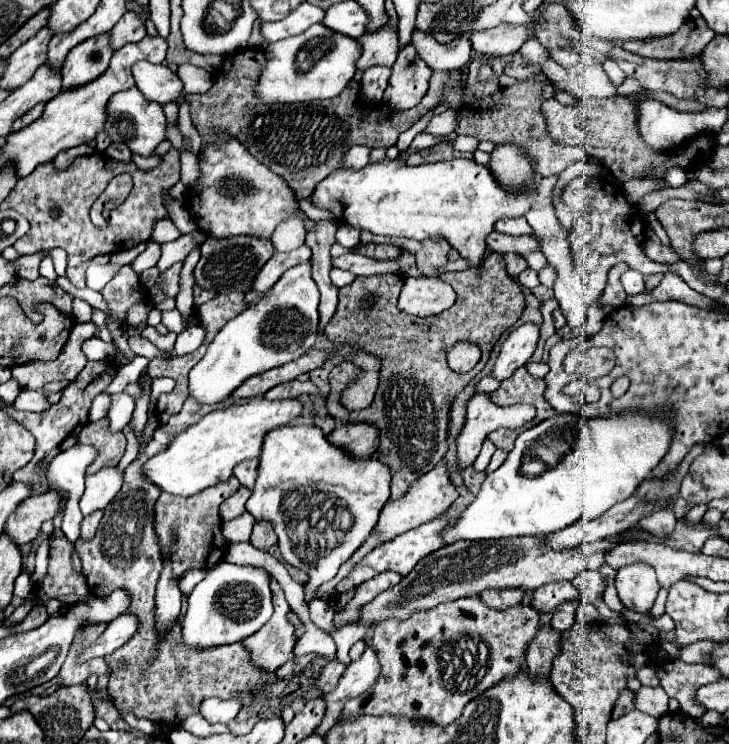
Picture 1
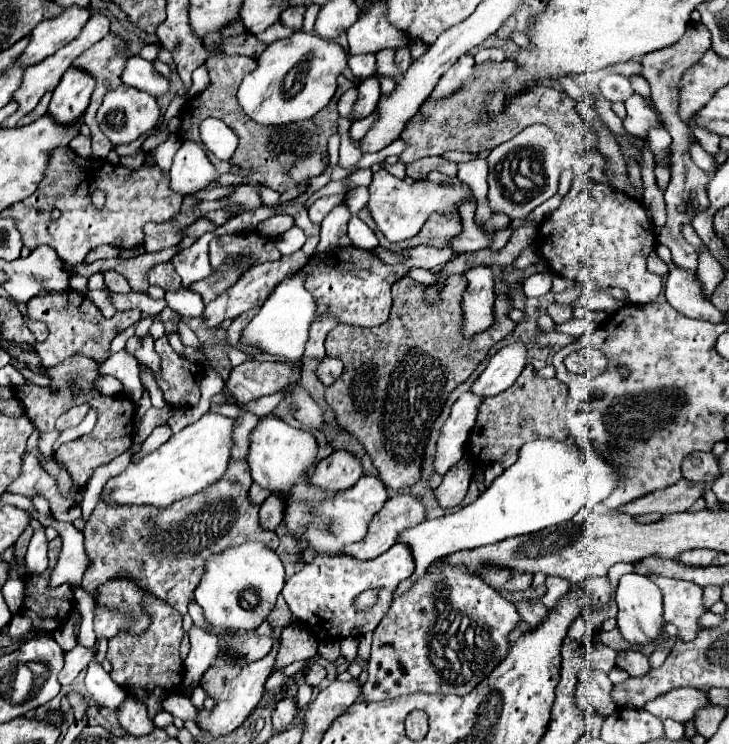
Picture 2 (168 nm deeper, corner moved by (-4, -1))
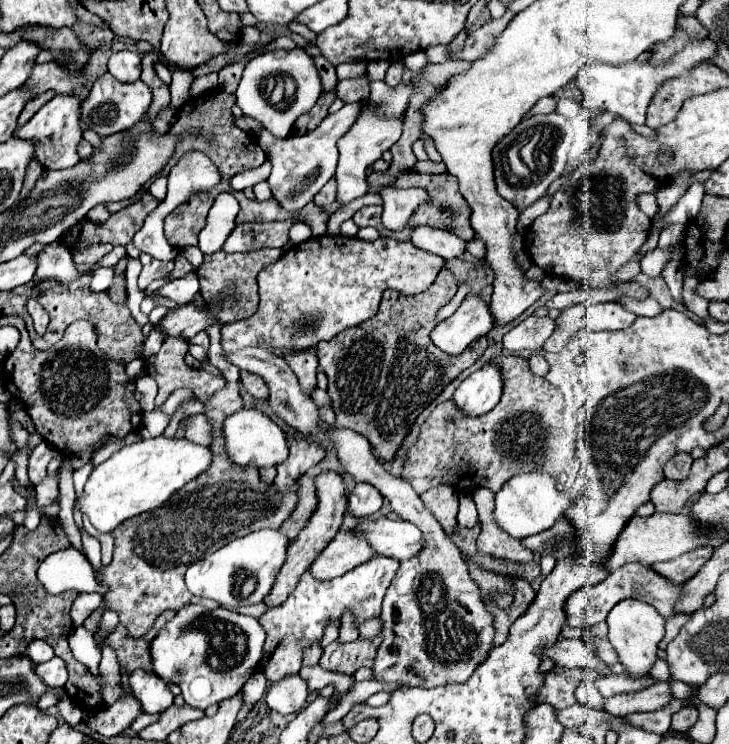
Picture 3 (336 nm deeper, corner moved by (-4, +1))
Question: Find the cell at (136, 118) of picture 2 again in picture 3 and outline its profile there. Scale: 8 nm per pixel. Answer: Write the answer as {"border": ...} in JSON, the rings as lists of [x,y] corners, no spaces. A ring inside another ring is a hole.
{"border":[[[106,72],[100,78],[96,78],[96,82],[90,88],[90,96],[86,100],[82,100],[82,104],[80,104],[80,118],[96,134],[110,136],[110,134],[116,134],[116,132],[132,128],[146,114],[150,102],[152,102],[152,92],[142,80],[124,84],[124,82],[114,80],[114,76],[110,76]]]}

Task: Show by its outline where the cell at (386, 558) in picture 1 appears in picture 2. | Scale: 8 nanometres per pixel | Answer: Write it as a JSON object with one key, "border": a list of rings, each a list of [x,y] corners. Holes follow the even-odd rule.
{"border":[[[402,542],[394,544],[388,552],[380,554],[372,560],[358,560],[354,556],[336,556],[336,558],[324,558],[316,556],[312,562],[308,562],[298,574],[290,576],[282,588],[282,596],[288,602],[290,610],[294,612],[294,622],[308,626],[318,640],[330,638],[360,638],[366,632],[372,632],[392,602],[392,592],[414,572],[414,558],[410,558],[410,550],[402,546]],[[370,588],[380,588],[378,602],[366,610],[356,612],[354,598]]]}

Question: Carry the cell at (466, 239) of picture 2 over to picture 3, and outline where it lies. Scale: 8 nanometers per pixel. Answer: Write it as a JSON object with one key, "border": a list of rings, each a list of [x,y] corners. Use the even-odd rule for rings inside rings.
{"border":[[[430,226],[414,228],[412,234],[410,234],[410,242],[416,248],[422,248],[426,252],[442,256],[444,260],[460,256],[464,252],[464,248],[466,248],[466,242],[460,240],[458,236],[454,236],[452,232],[430,228]]]}

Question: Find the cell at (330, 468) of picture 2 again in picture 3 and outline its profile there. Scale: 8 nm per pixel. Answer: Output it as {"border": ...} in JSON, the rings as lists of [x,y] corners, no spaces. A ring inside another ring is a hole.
{"border":[[[324,472],[316,478],[316,490],[318,490],[318,508],[316,512],[312,514],[308,526],[302,530],[302,534],[292,542],[290,550],[288,550],[288,558],[284,562],[284,566],[280,568],[278,576],[276,576],[276,582],[274,582],[274,588],[270,590],[270,594],[266,596],[264,604],[268,608],[274,608],[274,606],[280,606],[288,594],[294,590],[294,586],[298,584],[298,578],[310,568],[312,560],[326,548],[326,544],[336,536],[336,532],[340,530],[340,524],[342,524],[342,518],[344,518],[344,510],[346,510],[346,494],[344,494],[344,480],[334,474],[334,472]]]}

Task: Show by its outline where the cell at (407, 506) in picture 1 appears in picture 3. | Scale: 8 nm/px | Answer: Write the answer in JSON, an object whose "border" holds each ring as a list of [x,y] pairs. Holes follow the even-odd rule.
{"border":[[[340,528],[336,538],[312,562],[310,572],[312,576],[318,576],[318,580],[332,580],[372,558],[374,550],[362,536]]]}

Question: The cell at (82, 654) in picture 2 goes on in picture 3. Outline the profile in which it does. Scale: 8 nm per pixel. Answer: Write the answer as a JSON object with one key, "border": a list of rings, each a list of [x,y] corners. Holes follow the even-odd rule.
{"border":[[[56,656],[52,660],[48,660],[48,662],[44,662],[44,664],[38,664],[36,674],[48,688],[62,688],[66,684],[66,680],[68,680],[66,664]]]}

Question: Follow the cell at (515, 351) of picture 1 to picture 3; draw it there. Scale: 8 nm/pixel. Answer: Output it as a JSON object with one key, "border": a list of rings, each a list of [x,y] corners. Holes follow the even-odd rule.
{"border":[[[486,364],[478,372],[470,374],[456,392],[452,402],[466,416],[482,416],[490,412],[502,394],[502,374],[494,364]]]}

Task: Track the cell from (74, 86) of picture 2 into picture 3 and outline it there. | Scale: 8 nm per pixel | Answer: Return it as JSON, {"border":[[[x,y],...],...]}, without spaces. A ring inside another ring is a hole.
{"border":[[[56,94],[48,104],[44,104],[34,118],[20,126],[14,136],[20,140],[30,140],[34,144],[34,158],[46,168],[46,170],[60,170],[74,166],[80,158],[76,154],[76,144],[82,140],[82,128],[80,128],[80,100],[68,94]]]}

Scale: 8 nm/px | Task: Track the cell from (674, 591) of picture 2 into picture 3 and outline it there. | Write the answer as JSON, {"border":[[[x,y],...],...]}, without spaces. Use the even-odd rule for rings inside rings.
{"border":[[[638,562],[634,564],[624,564],[622,568],[614,570],[608,574],[606,580],[602,580],[600,584],[592,584],[586,588],[578,588],[578,592],[574,592],[574,596],[568,596],[566,600],[566,624],[568,626],[580,626],[580,628],[592,628],[598,622],[604,622],[608,612],[622,600],[626,598],[634,598],[634,600],[642,600],[646,604],[652,604],[664,618],[674,616],[674,602],[680,596],[682,586],[674,586],[670,584],[666,578],[662,578],[660,574],[656,574],[652,568],[646,568]]]}

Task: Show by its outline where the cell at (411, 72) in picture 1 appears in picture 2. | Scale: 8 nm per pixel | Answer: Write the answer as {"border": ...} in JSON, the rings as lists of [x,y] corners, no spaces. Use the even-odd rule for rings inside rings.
{"border":[[[380,50],[376,58],[378,58],[378,74],[388,76],[396,82],[402,80],[402,72],[398,70],[398,66],[394,66],[394,50]]]}

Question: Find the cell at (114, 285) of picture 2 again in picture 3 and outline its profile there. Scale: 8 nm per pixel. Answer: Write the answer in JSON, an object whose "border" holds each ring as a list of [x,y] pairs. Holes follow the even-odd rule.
{"border":[[[62,240],[50,244],[44,252],[38,254],[38,270],[36,270],[34,282],[46,280],[46,278],[72,282],[80,276],[82,274],[76,270],[76,266],[72,262],[72,256],[70,256],[70,250]]]}

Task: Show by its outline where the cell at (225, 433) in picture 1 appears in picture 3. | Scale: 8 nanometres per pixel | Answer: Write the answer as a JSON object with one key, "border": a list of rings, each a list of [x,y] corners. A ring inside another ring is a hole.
{"border":[[[158,436],[158,438],[152,438],[152,440],[140,440],[136,444],[128,444],[128,446],[120,448],[106,462],[102,462],[100,466],[96,466],[92,470],[92,474],[90,474],[86,486],[84,486],[84,492],[76,498],[76,506],[82,514],[88,516],[88,520],[92,522],[92,526],[98,532],[112,532],[124,520],[158,508],[176,490],[180,490],[184,484],[188,484],[200,472],[204,472],[210,466],[210,462],[212,462],[212,452],[206,446],[192,444],[184,438],[172,440],[172,438],[166,438],[166,436]]]}

